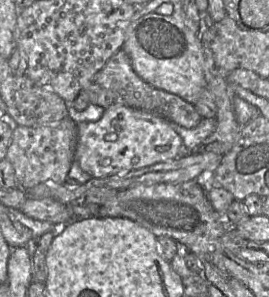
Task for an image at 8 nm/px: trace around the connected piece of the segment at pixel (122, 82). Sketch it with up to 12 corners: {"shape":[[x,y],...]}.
{"shape":[[122,48],[81,92],[104,109],[126,106],[185,128],[192,103],[145,82]]}

